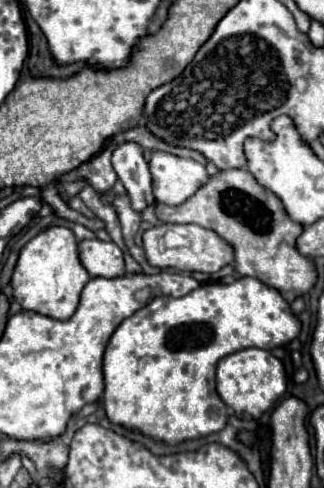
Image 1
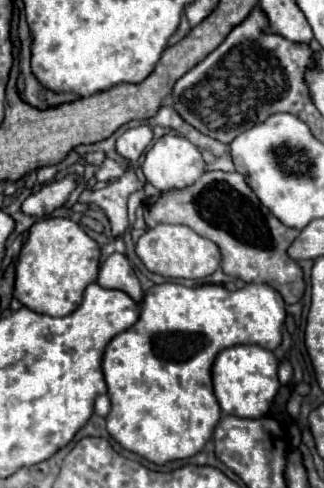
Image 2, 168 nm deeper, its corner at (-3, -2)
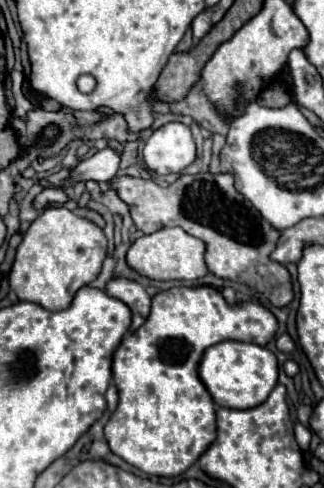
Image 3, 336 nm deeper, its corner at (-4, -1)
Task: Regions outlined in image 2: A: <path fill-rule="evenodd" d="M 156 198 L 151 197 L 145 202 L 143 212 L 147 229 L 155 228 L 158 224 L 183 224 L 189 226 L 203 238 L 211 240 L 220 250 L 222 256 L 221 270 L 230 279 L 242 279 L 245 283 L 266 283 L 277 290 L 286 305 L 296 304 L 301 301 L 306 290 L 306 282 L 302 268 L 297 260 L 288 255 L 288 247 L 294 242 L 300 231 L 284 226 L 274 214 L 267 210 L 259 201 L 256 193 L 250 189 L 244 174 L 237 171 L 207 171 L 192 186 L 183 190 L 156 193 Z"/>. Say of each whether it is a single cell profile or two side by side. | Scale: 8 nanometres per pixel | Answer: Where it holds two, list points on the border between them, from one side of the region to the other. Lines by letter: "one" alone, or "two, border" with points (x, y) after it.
A: one

